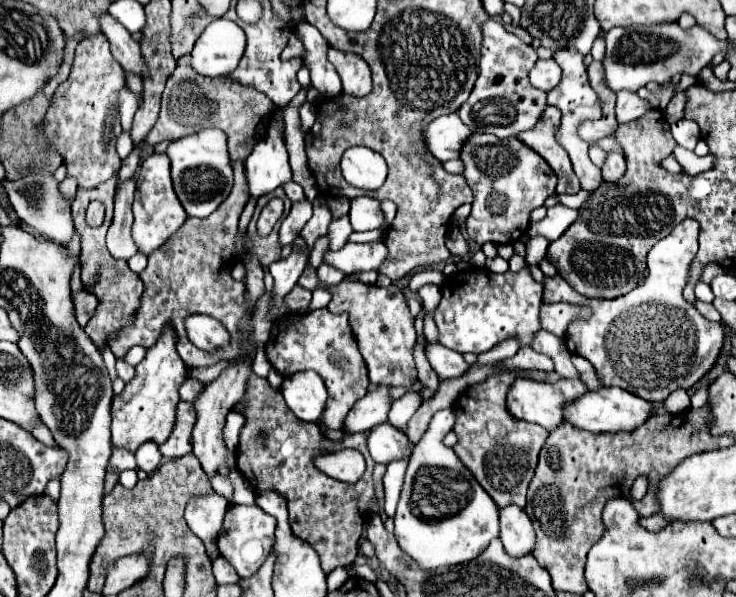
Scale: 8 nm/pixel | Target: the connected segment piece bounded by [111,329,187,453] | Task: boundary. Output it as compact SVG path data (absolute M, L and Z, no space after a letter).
M163 329L159 341L147 349L145 359L135 367L135 377L125 383L121 395L113 397L111 403L113 449L127 449L135 453L135 449L147 441L155 441L157 445L167 441L175 423L175 407L179 403L177 387L185 379L187 365L179 359L179 353L175 349L175 333L171 329Z

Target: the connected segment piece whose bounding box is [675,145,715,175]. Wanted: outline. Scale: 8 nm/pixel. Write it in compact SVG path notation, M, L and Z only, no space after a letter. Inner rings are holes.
M675 147L675 157L683 167L683 173L687 175L699 175L703 171L709 171L715 165L715 155L707 155L707 157L697 157L693 151L687 151L683 147Z

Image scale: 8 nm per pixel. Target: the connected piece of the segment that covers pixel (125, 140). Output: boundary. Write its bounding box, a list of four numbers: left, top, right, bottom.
[115,131,133,159]

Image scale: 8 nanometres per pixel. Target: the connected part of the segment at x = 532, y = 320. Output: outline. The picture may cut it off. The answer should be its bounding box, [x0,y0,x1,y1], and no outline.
[433,267,543,353]

